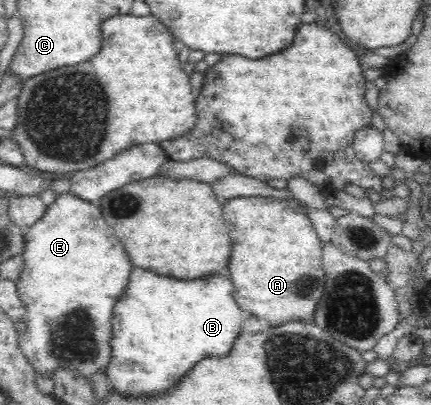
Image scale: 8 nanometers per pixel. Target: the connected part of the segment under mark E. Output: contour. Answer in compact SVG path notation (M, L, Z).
M71 192L57 196L56 200L51 206L46 208L45 215L36 223L24 232L25 249L22 253L24 257L24 268L17 280L17 292L19 293L22 303L26 309L27 331L19 337L18 347L23 353L25 360L30 364L32 371L36 377L47 377L53 379L55 373L59 369L68 370L70 373L76 373L79 377L84 378L86 382L93 383L93 378L103 372L109 362L111 362L111 345L112 337L112 319L113 310L117 300L123 296L126 286L129 284L131 272L133 272L133 265L129 261L129 257L125 253L125 247L117 239L114 230L109 227L105 221L99 204L89 203L81 200L81 198L73 197Z

